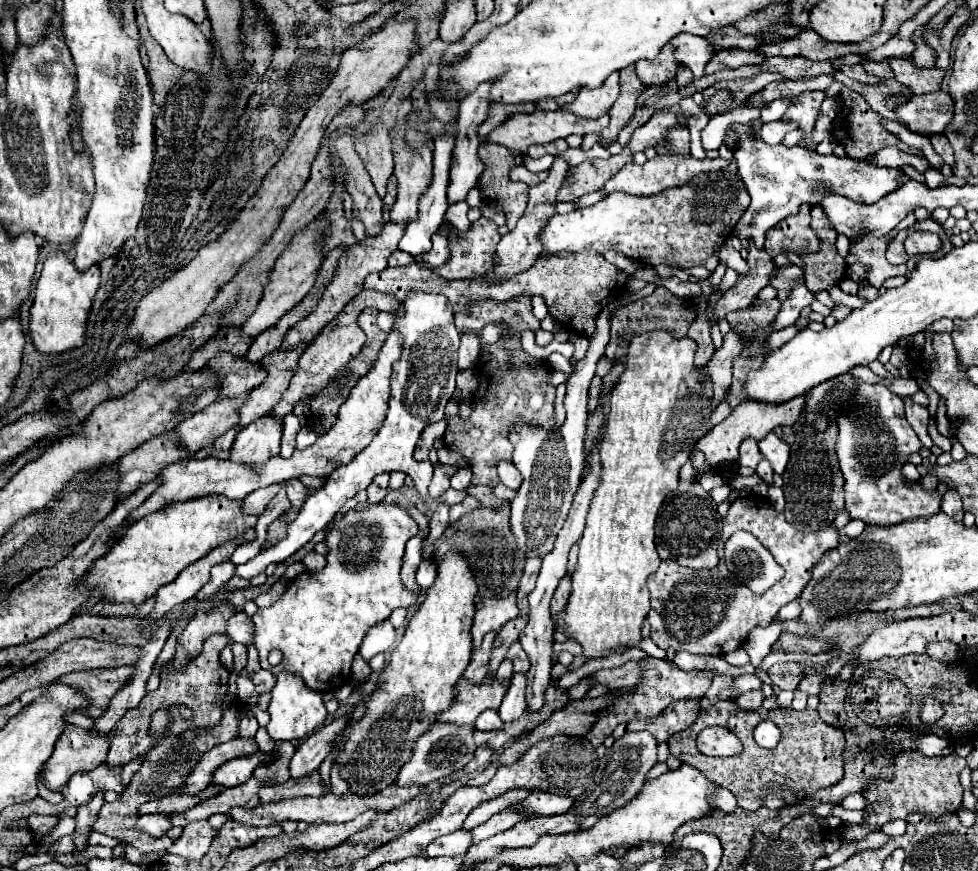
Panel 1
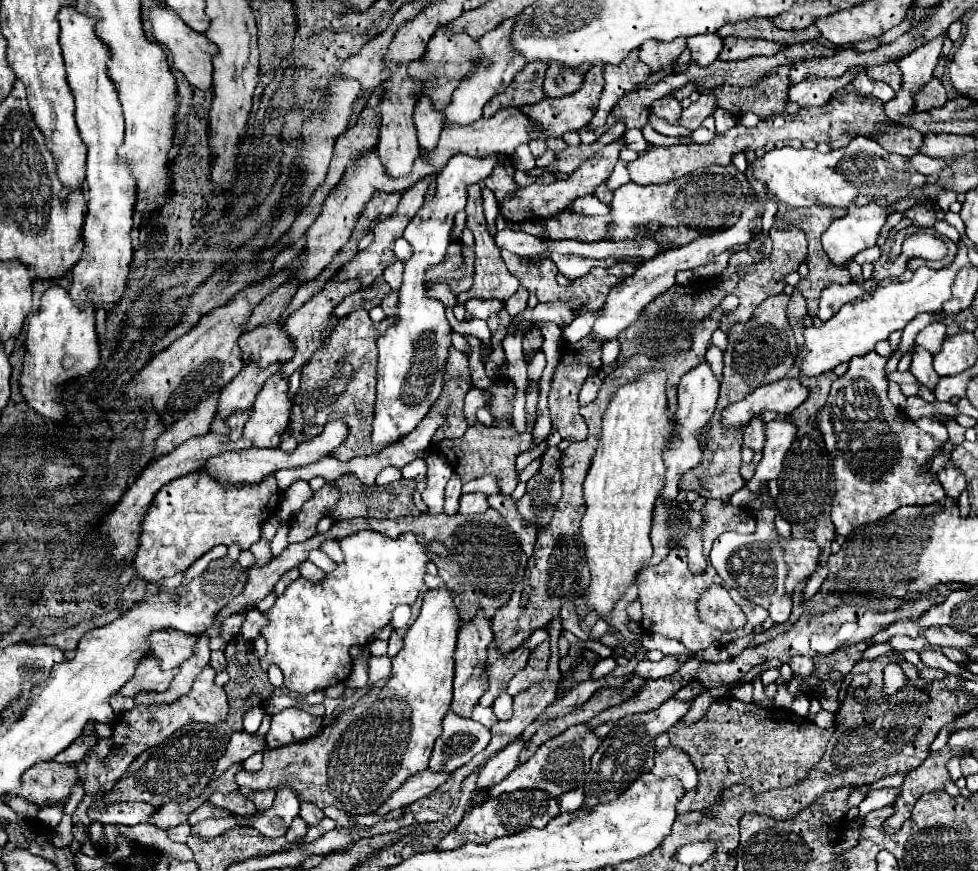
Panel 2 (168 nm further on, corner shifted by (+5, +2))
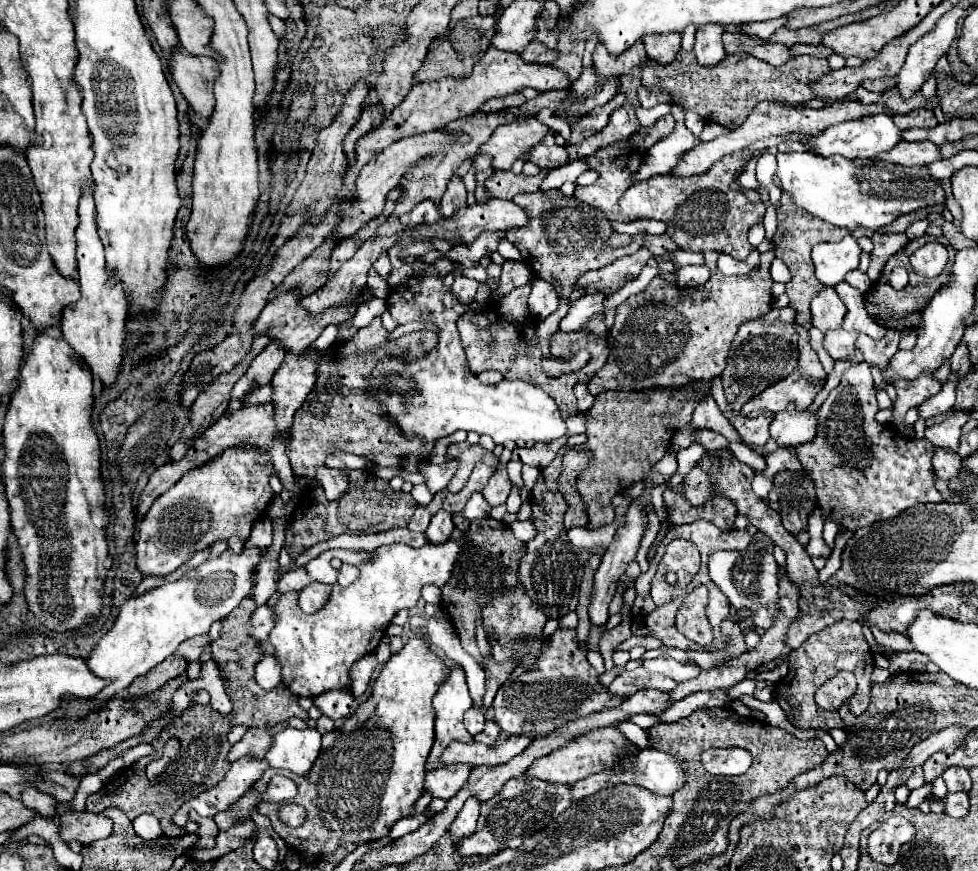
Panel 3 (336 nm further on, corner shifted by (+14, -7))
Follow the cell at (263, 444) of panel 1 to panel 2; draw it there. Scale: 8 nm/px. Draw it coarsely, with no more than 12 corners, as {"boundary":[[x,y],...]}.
{"boundary":[[273,374],[243,430],[277,448],[289,426],[289,380]]}

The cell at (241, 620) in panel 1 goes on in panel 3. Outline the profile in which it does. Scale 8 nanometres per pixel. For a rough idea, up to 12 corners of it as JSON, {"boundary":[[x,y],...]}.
{"boundary":[[262,605],[250,621],[250,637],[266,641],[274,617]]}

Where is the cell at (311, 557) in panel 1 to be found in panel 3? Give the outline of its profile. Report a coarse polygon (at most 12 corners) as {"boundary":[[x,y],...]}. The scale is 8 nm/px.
{"boundary":[[324,551],[306,565],[314,581],[332,585],[336,571],[330,559],[340,551]]}

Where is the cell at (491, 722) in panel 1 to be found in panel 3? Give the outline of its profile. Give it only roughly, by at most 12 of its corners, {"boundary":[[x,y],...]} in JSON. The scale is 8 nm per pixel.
{"boundary":[[476,707],[464,715],[464,725],[472,737],[484,729],[484,715]]}

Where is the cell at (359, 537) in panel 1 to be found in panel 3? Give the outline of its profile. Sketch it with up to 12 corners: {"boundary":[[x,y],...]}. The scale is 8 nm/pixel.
{"boundary":[[458,541],[382,545],[318,613],[296,591],[268,637],[296,697],[350,687],[420,589],[450,579]]}

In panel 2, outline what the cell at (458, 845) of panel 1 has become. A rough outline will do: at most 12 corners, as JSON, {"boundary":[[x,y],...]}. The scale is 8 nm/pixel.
{"boundary":[[515,790],[463,816],[437,850],[543,828],[559,814],[543,790]]}

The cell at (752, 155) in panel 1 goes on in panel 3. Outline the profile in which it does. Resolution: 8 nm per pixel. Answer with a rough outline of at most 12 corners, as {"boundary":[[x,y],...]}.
{"boundary":[[778,153],[794,205],[850,231],[946,197],[926,167]]}

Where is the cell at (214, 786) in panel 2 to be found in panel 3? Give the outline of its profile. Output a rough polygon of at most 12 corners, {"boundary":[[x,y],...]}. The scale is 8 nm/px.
{"boundary":[[264,759],[234,761],[216,787],[174,813],[186,825],[190,805],[202,817],[226,811],[262,777]]}

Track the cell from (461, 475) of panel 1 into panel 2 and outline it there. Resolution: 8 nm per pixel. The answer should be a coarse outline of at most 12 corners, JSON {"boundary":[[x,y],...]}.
{"boundary":[[457,474],[445,486],[445,514],[457,514],[461,480]]}

